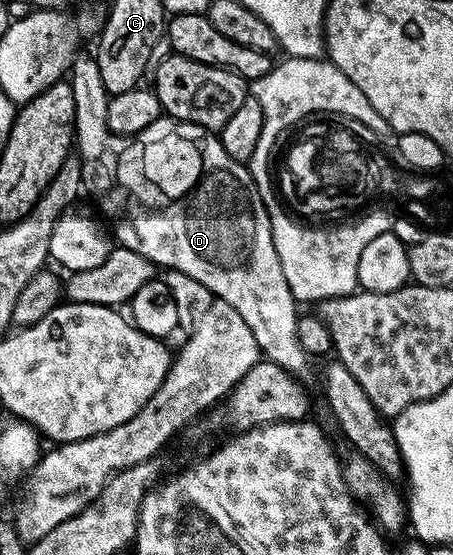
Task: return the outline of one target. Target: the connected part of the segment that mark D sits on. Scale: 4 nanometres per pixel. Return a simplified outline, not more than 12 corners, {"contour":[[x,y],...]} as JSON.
{"contour":[[69,76],[113,238],[200,281],[304,370],[300,311],[249,166],[200,125],[108,125]]}

